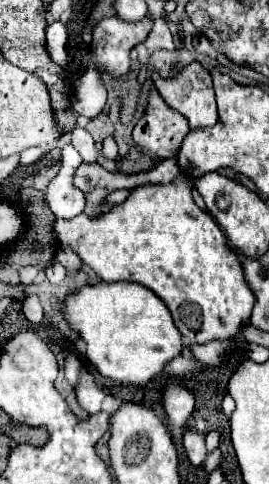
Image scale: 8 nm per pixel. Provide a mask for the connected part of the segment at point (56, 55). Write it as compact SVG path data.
M54 21L46 29L46 47L54 63L60 67L66 67L66 41L68 41L68 31L62 21Z

